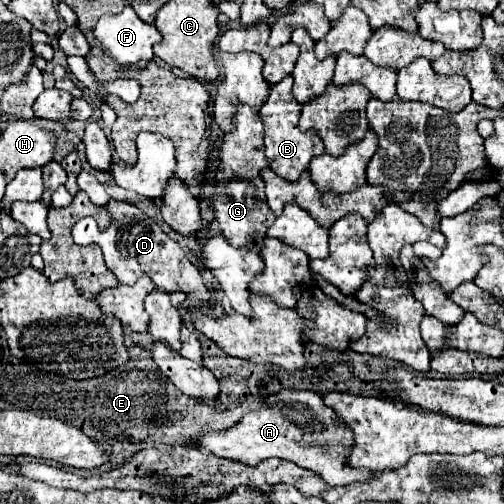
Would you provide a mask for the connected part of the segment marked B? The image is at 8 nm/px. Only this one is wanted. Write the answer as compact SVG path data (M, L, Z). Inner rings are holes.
M285 75L279 83L275 83L271 87L267 101L259 109L259 113L261 113L263 123L265 123L265 155L269 161L269 169L279 173L279 177L287 177L287 179L295 181L295 177L299 177L299 173L303 173L303 169L307 169L311 157L325 151L325 145L313 129L307 129L307 131L299 129L297 123L299 123L301 105L293 97L291 85L293 85L291 75Z

